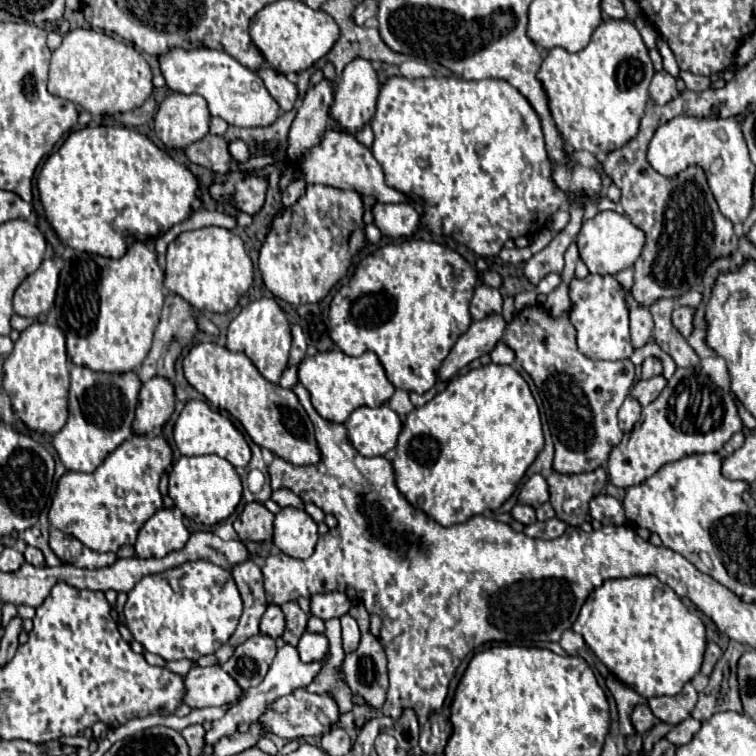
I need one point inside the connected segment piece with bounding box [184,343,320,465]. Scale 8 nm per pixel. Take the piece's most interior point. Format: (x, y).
(271, 415)

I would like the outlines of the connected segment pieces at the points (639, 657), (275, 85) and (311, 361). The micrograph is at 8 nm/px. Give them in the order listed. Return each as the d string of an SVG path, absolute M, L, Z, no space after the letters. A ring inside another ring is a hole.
M654 575L604 581L602 587L588 595L572 629L584 637L586 645L624 685L632 687L646 699L654 695L678 695L682 687L700 671L706 651L706 633L700 617L690 613L680 597Z
M264 65L260 71L258 71L260 79L264 81L266 89L270 91L270 95L278 101L278 105L282 107L282 111L292 111L294 109L294 103L298 99L298 87L294 83L290 83L282 73L274 71L272 67Z
M342 351L316 353L314 357L306 357L300 363L298 379L310 391L314 409L332 423L344 423L348 415L362 405L378 407L386 403L396 391L388 381L378 355L372 351L366 351L360 357L350 357Z

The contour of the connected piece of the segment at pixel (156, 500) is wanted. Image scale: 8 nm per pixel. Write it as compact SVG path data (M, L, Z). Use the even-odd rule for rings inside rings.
M134 433L128 441L116 447L94 473L66 471L60 477L48 513L50 525L80 539L86 547L98 553L134 545L146 519L162 509L158 483L168 463L172 463L172 449L164 437L142 437Z

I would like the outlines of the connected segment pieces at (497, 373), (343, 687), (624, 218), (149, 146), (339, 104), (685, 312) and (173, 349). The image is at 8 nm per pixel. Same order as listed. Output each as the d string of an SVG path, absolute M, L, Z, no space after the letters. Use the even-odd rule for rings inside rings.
M488 363L468 371L466 375L454 377L448 381L444 391L436 393L424 407L416 407L406 417L392 465L398 489L404 497L440 525L450 527L454 523L464 523L486 509L496 511L516 491L520 479L542 447L544 437L540 411L528 383L510 365Z
M338 619L326 621L326 635L330 639L328 661L322 665L322 669L318 671L318 675L306 689L312 693L318 693L318 695L332 695L340 707L340 713L348 713L352 709L352 691L350 691L348 683L344 681L344 671L342 671L344 651L342 651Z
M600 211L596 217L586 219L576 237L582 261L588 265L590 273L598 275L616 275L618 271L632 267L640 257L644 247L644 231L638 229L628 215L616 211Z
M112 125L72 131L62 147L44 161L36 185L44 215L62 245L112 259L120 259L128 249L128 243L136 239L152 241L172 225L188 219L198 189L196 177L184 165L158 149L146 135Z
M356 57L340 75L330 115L342 125L342 129L356 133L372 119L378 91L380 83L372 63L368 59Z
M676 305L674 313L672 313L672 323L684 337L688 337L692 333L694 313L696 313L694 307L682 307L682 305Z
M168 293L166 295L166 301L164 301L164 309L162 309L162 315L160 315L160 323L154 331L154 343L152 343L152 349L148 351L146 359L142 361L140 369L138 369L138 377L140 381L148 381L156 375L162 375L166 379L174 379L174 363L176 359L180 357L182 349L186 349L188 345L192 345L192 339L198 331L198 323L196 323L196 317L200 315L200 311L196 307L192 307L188 301L184 301L182 297L178 295L172 295Z

